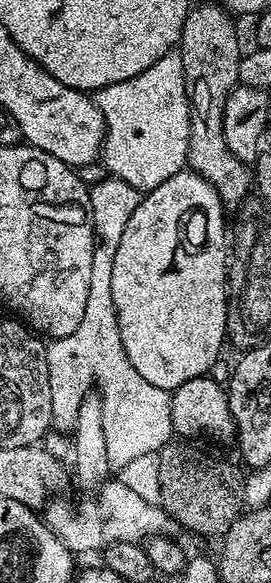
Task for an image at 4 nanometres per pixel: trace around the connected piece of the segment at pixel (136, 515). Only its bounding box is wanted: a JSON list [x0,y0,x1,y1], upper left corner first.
[44,478,172,554]

